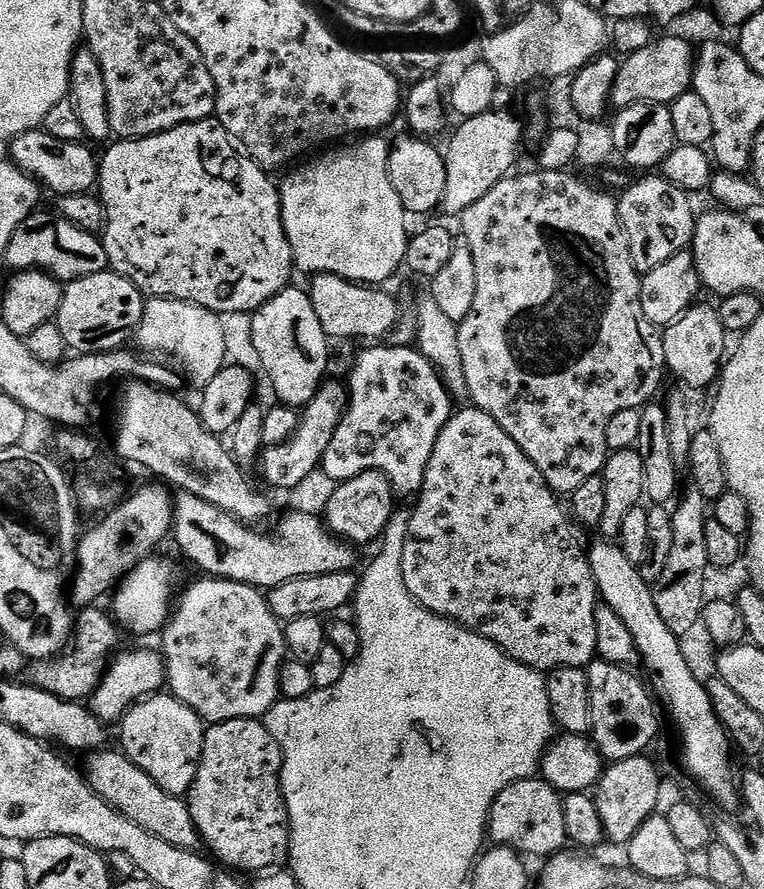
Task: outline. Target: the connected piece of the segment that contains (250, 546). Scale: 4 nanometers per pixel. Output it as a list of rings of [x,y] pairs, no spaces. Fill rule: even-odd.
[[[180,492],[174,503],[174,540],[176,536],[181,554],[190,563],[197,564],[204,571],[201,573],[209,577],[237,580],[243,584],[251,584],[253,588],[271,590],[282,586],[282,582],[299,576],[350,572],[357,567],[357,549],[347,540],[333,536],[323,519],[311,511],[293,510],[294,512],[286,513],[281,518],[276,533],[267,536],[189,492]]]

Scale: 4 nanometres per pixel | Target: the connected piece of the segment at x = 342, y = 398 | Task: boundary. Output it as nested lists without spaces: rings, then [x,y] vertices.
[[[333,378],[327,379],[320,385],[320,392],[314,399],[304,405],[299,413],[300,425],[294,430],[294,434],[286,442],[278,446],[267,446],[260,453],[258,469],[264,475],[264,480],[272,488],[299,488],[310,474],[314,474],[324,463],[326,449],[334,438],[334,430],[344,417],[344,411],[348,408],[348,389]]]

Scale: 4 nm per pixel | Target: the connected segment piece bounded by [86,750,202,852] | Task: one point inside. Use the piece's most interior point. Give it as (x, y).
(127, 788)

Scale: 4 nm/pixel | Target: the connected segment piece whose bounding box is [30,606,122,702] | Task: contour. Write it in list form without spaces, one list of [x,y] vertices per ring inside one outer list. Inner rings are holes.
[[[100,606],[79,609],[74,616],[74,635],[68,647],[51,660],[35,661],[31,665],[31,683],[63,700],[87,701],[98,682],[102,682],[110,658],[117,655],[121,647],[122,629],[105,609],[104,612]]]

